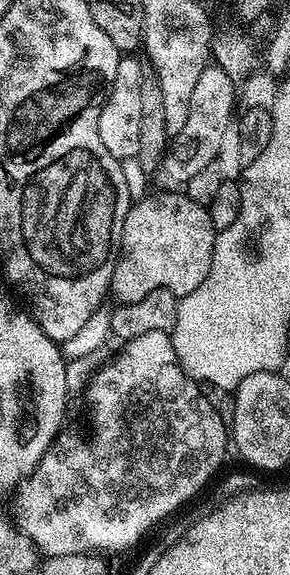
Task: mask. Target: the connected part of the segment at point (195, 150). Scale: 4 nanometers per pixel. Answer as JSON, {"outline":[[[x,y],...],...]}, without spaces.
{"outline":[[[209,64],[205,71],[201,72],[200,79],[196,81],[192,91],[192,99],[189,100],[188,119],[175,140],[178,144],[164,155],[163,170],[166,170],[173,181],[185,184],[195,173],[201,172],[207,164],[218,159],[218,153],[233,120],[231,112],[235,102],[235,90],[237,84],[221,71],[219,66]]]}

